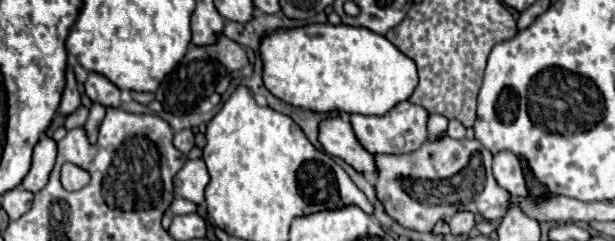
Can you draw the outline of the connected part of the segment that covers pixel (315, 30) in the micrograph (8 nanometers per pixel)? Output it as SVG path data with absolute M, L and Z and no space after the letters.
M308 24L298 28L280 28L260 38L260 60L264 86L280 100L314 112L348 112L348 114L386 114L398 102L410 98L418 84L416 64L402 54L382 34L368 28L346 24Z

